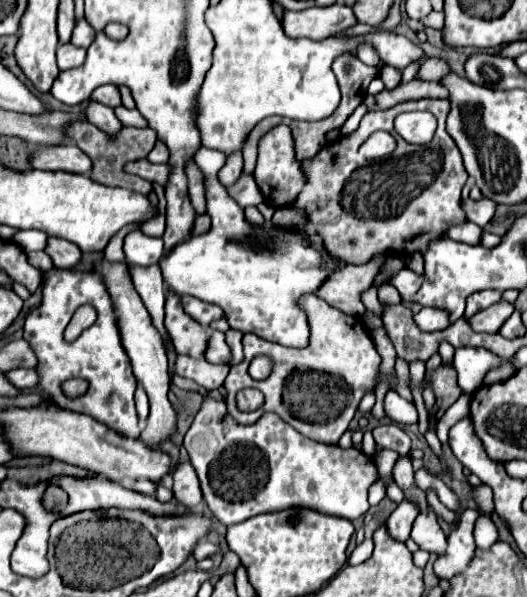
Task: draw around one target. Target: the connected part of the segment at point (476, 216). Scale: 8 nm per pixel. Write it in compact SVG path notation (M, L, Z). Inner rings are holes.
M483 198L479 202L473 202L473 200L465 200L463 202L463 208L465 208L465 218L469 222L475 222L477 226L485 226L491 218L493 218L493 212L497 208L497 202L489 200L489 198Z

